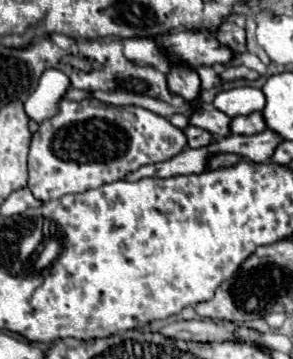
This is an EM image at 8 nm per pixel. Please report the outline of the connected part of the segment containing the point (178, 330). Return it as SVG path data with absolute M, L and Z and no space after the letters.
M180 320L172 322L164 328L158 330L160 334L176 340L196 340L196 342L212 342L212 340L232 340L234 334L220 326L214 324L212 320Z

